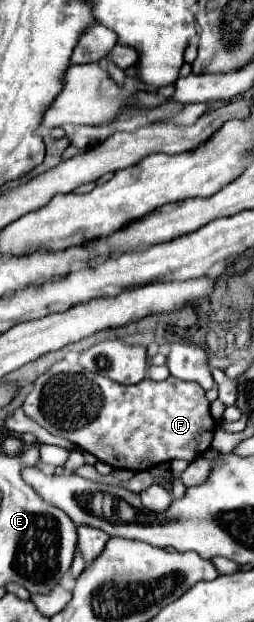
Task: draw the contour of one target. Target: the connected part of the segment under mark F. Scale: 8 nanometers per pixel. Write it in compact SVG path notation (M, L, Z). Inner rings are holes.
M68 361L54 363L44 375L40 375L32 383L32 391L28 393L22 409L28 417L32 417L38 425L48 429L52 435L74 441L84 451L96 455L100 461L108 463L114 469L130 471L146 471L160 463L170 463L174 459L184 459L190 463L210 447L216 429L216 421L210 415L210 403L204 395L204 389L198 383L168 377L164 381L144 379L136 385L118 385L112 379L84 371L80 365L68 365Z

